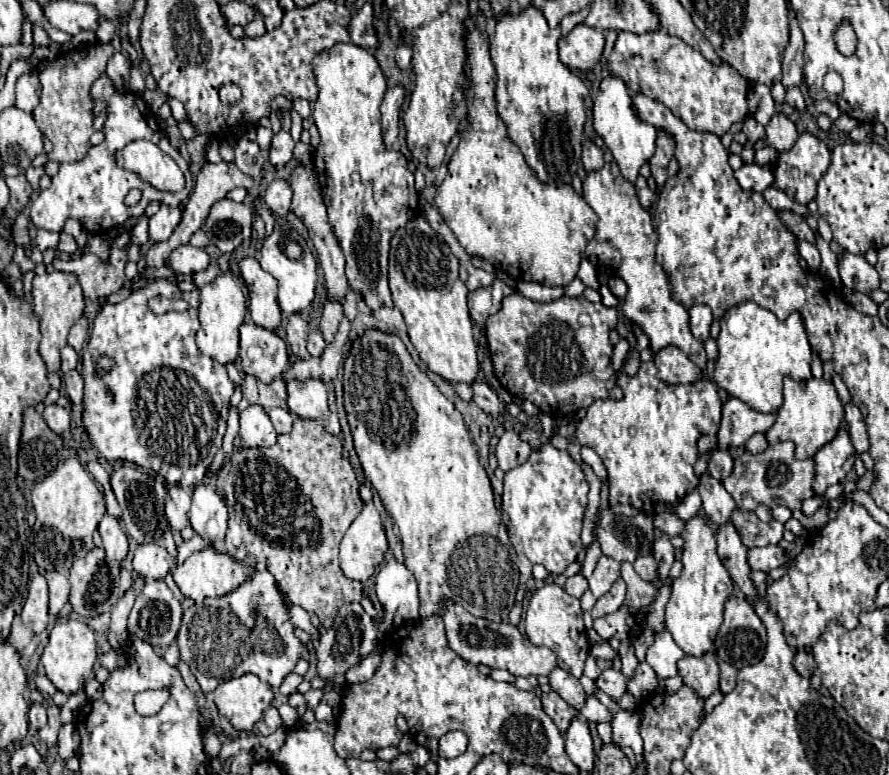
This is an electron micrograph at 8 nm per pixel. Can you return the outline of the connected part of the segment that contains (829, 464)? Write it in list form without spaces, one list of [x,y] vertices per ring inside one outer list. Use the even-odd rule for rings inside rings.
[[[842,426],[836,434],[836,438],[828,444],[824,444],[814,454],[816,464],[816,478],[814,478],[814,492],[820,496],[830,484],[842,482],[844,476],[854,468],[856,462],[856,448],[852,446],[852,438],[848,430]]]

